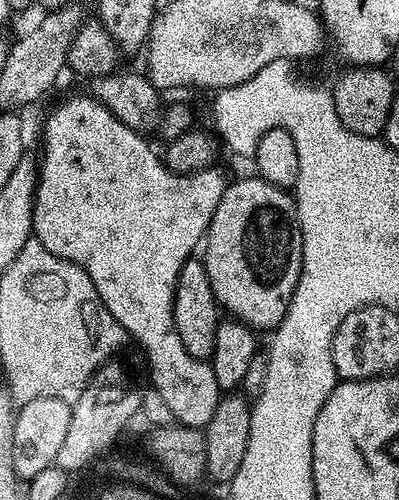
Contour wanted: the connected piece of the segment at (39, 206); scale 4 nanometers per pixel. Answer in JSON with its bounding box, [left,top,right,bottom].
[33,93,223,429]

